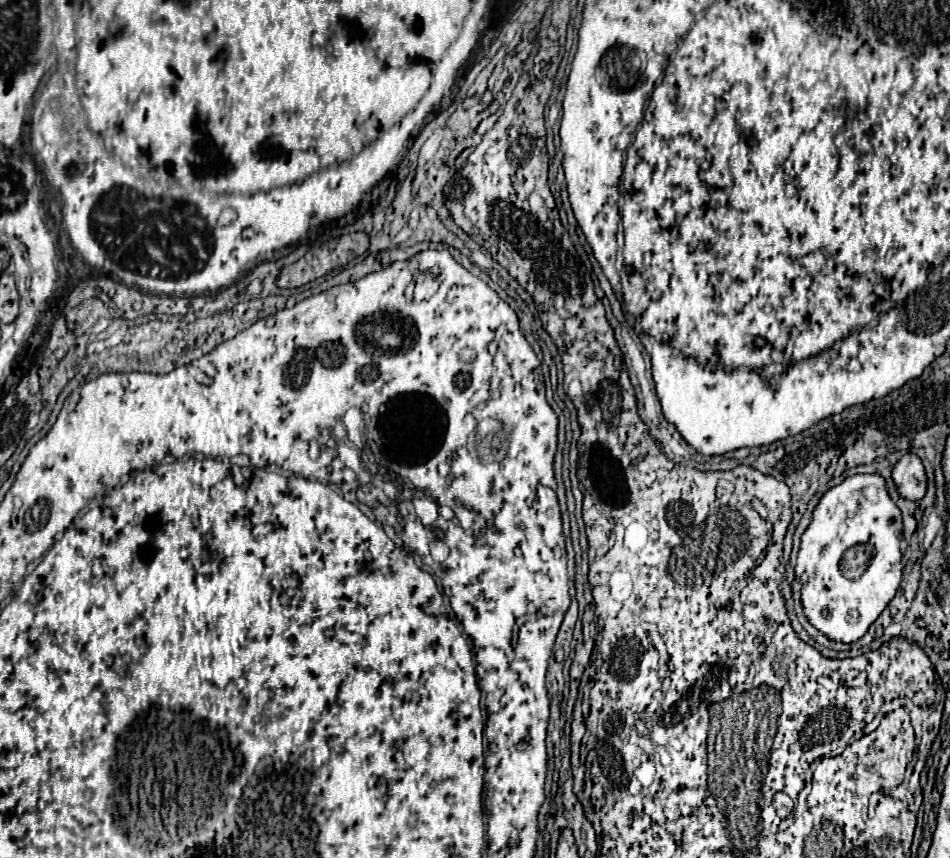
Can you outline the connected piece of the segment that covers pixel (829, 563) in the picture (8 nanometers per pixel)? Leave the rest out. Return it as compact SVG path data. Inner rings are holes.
M855 474L825 492L813 512L811 526L801 536L795 566L803 584L801 600L809 622L829 640L845 644L859 640L893 600L901 584L901 540L901 510L891 500L883 476ZM857 544L869 544L873 548L873 556L853 558L855 564L849 562L853 568L845 568L841 564L843 552Z

